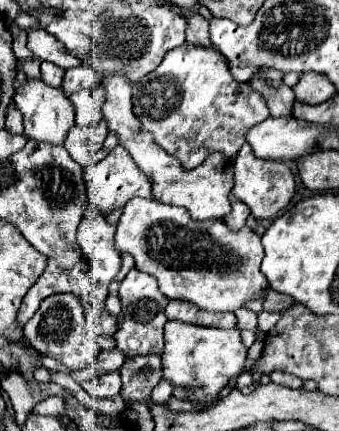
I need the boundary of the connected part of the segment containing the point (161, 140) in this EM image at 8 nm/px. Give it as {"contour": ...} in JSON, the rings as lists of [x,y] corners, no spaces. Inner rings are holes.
{"contour":[[[187,42],[185,46],[177,46],[175,50],[167,52],[167,58],[163,58],[163,62],[151,74],[133,84],[133,112],[139,116],[143,128],[155,136],[155,142],[175,156],[187,170],[199,166],[207,154],[213,152],[235,156],[245,144],[247,130],[269,116],[265,98],[251,86],[233,80],[227,58],[219,50]]]}

